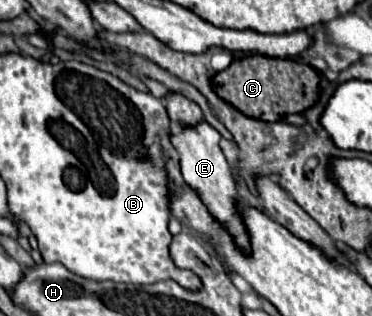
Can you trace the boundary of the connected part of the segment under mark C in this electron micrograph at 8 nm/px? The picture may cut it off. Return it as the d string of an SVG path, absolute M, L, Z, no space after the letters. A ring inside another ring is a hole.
M249 55L233 61L231 67L213 77L213 89L221 99L237 107L241 113L261 121L281 121L291 113L305 113L319 99L319 73L301 61L273 59L265 55Z

